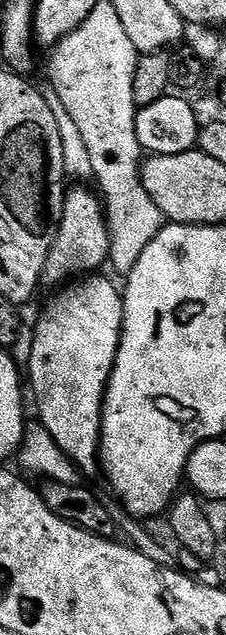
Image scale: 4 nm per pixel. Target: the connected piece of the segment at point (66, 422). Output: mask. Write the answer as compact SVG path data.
M87 275L66 287L47 305L47 310L35 325L35 338L31 341L31 358L27 369L31 372L29 389L35 392L35 405L39 408L38 420L49 435L57 442L57 447L69 455L69 459L79 468L80 474L98 474L99 439L103 436L103 399L107 396L107 381L111 378L111 368L115 366L115 356L119 350L119 335L123 331L123 295L120 286L115 286L103 275Z

